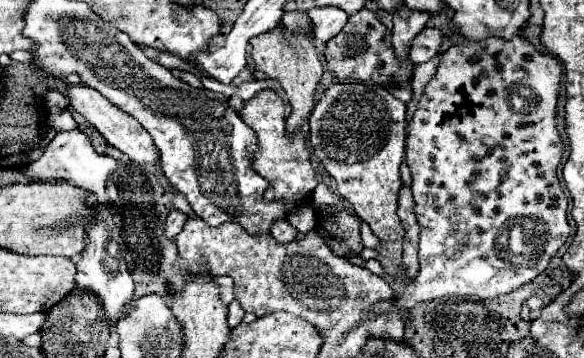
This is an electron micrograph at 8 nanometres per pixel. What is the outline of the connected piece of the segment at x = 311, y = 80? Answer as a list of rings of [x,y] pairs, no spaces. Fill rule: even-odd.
[[[275,28],[275,30],[255,36],[251,40],[251,58],[253,58],[255,66],[261,72],[265,72],[267,78],[277,80],[287,94],[287,100],[291,104],[291,114],[287,118],[287,134],[289,136],[303,134],[305,140],[309,142],[309,116],[317,104],[315,92],[317,92],[317,84],[323,74],[323,66],[319,62],[317,50],[313,48],[313,42],[303,34],[287,34],[287,32],[281,32],[279,28]],[[285,36],[291,36],[289,44],[283,44]]]

